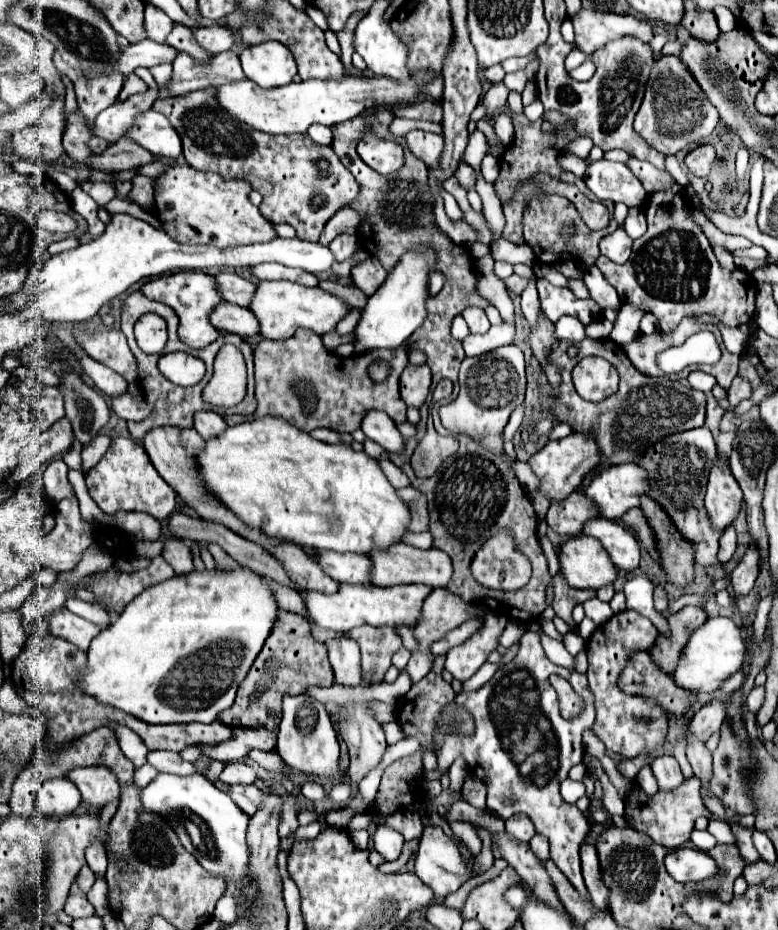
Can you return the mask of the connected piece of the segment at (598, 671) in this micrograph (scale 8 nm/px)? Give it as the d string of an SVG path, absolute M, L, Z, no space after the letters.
M623 611L613 615L607 623L603 623L603 627L597 627L587 641L587 657L589 657L587 677L597 701L595 703L597 719L591 731L605 743L607 751L619 753L627 759L633 759L641 753L647 753L647 755L659 753L667 737L669 713L655 699L627 695L617 685L619 675L629 663L629 657L633 655L633 651L649 653L655 647L657 637L659 637L659 631L649 619L635 615L635 611Z

